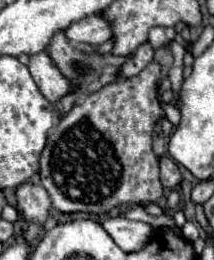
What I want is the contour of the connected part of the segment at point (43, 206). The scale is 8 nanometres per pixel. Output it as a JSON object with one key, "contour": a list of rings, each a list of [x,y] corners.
{"contour":[[[22,183],[16,189],[16,197],[18,197],[18,213],[26,221],[36,221],[40,225],[46,221],[50,211],[50,197],[42,185]]]}

